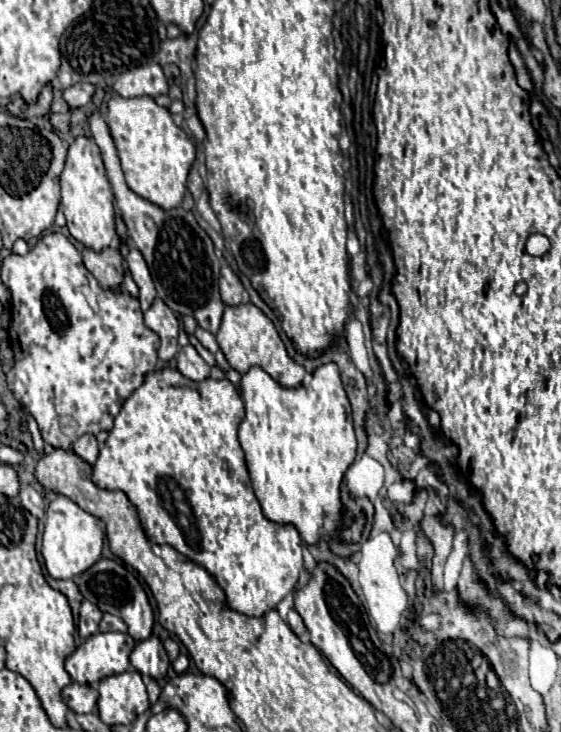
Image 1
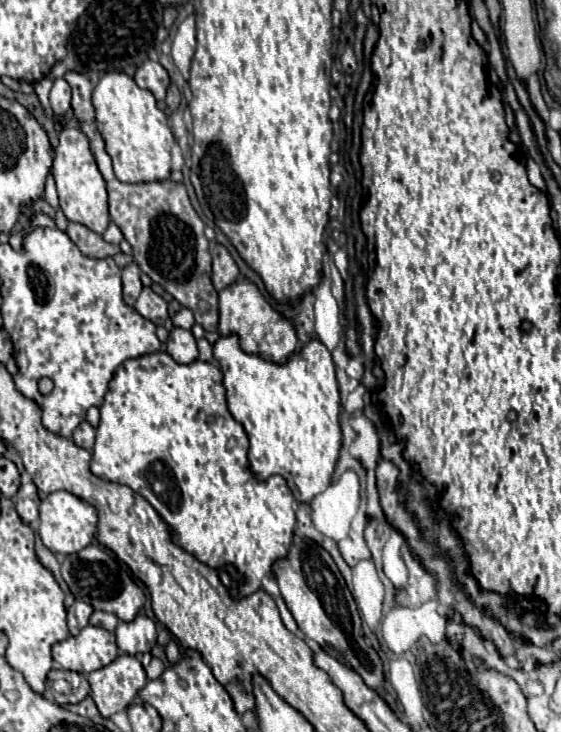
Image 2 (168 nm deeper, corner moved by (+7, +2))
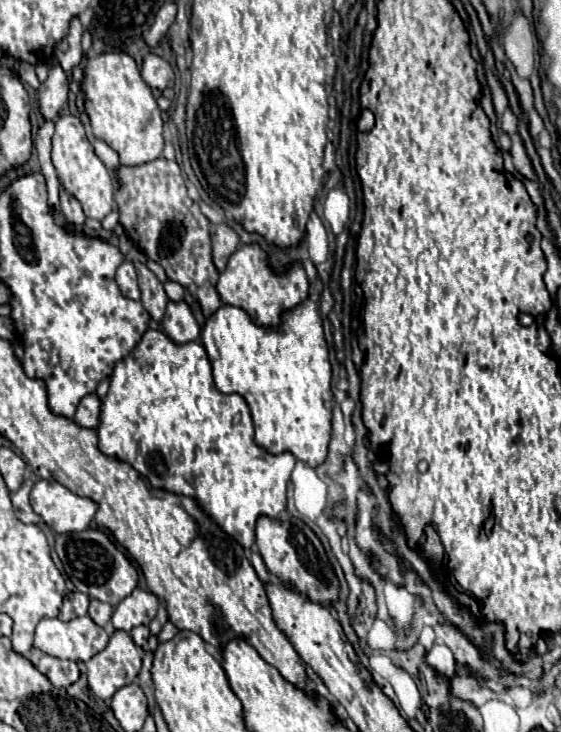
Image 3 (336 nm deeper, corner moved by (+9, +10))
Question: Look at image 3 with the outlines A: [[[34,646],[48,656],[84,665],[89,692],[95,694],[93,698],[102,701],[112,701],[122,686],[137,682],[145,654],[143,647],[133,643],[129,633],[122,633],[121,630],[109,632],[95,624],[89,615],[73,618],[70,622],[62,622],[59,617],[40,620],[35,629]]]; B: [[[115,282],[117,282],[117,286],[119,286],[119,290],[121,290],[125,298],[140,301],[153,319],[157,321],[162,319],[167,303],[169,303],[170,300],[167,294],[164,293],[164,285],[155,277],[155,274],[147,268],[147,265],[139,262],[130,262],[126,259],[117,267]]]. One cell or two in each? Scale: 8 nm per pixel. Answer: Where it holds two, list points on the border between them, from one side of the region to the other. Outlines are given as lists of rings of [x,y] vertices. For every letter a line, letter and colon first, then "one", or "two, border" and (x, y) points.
A: two, border (109, 632), (108, 641), (104, 648), (95, 653), (84, 665)
B: two, border (134, 262), (137, 281), (140, 300)

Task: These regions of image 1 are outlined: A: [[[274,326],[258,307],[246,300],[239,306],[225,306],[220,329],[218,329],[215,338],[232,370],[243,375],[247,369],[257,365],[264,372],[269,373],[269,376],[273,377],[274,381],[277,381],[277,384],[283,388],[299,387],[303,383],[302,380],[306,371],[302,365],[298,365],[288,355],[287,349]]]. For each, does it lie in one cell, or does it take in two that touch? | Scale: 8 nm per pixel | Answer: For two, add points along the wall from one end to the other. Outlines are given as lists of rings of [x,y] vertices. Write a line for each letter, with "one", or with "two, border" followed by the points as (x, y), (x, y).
A: one

